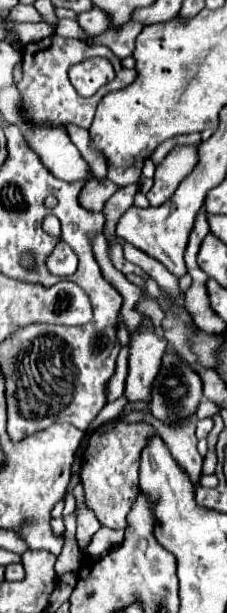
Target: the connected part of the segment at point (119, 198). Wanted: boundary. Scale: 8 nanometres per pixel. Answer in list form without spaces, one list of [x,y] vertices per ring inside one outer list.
[[[127,186],[127,188],[119,188],[107,202],[105,202],[105,208],[103,208],[103,216],[105,216],[105,228],[103,228],[103,234],[107,238],[109,244],[115,244],[115,240],[119,238],[115,234],[115,222],[119,218],[119,214],[123,214],[123,210],[127,210],[127,206],[131,206],[131,200],[135,196],[135,186]]]

